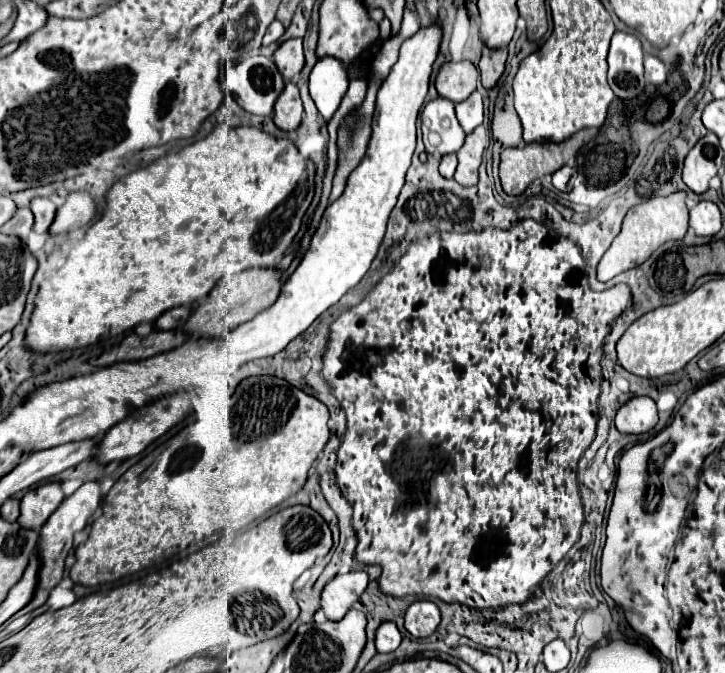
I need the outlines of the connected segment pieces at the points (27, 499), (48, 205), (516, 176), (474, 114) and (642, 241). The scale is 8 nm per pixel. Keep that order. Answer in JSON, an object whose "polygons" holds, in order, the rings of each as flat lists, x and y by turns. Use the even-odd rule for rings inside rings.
{"polygons":[[[45,482,27,490,27,494,21,498,19,524,39,530,47,522,47,518,59,508,63,498,65,496,61,492,61,482]],[[35,198,31,202,31,210,35,214,35,226,33,230,39,232,39,234,45,234,55,218,55,212,57,212,57,204,49,198]],[[595,128,589,130,579,130,577,134,573,134,567,142,533,142,527,144,525,148,505,148,501,152,501,168,499,168,499,178,501,178,501,186,505,190,505,194,523,194,525,188,535,180,535,178,543,178,545,174,553,174,559,168,565,166,565,150,567,150,567,160,573,158,581,146,585,146,589,140,593,140,597,134]],[[473,92,467,100,455,104,457,120,467,134,471,134,483,122,483,100,479,92]],[[673,192,667,198,651,198,631,208,625,216,619,236,613,240,611,248,605,252,605,256,597,266,597,278,601,282,607,282,617,274,643,264,661,244,669,240,681,240,687,232,687,222,689,222,689,210,685,206,685,192]]]}

